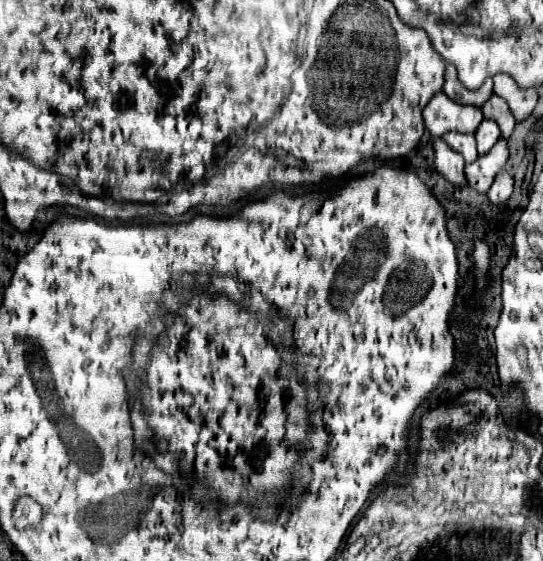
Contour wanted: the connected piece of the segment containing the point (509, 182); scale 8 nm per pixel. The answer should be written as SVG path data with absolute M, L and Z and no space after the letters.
M501 171L495 177L487 197L491 203L505 203L511 197L511 193L513 193L513 177L507 171Z

